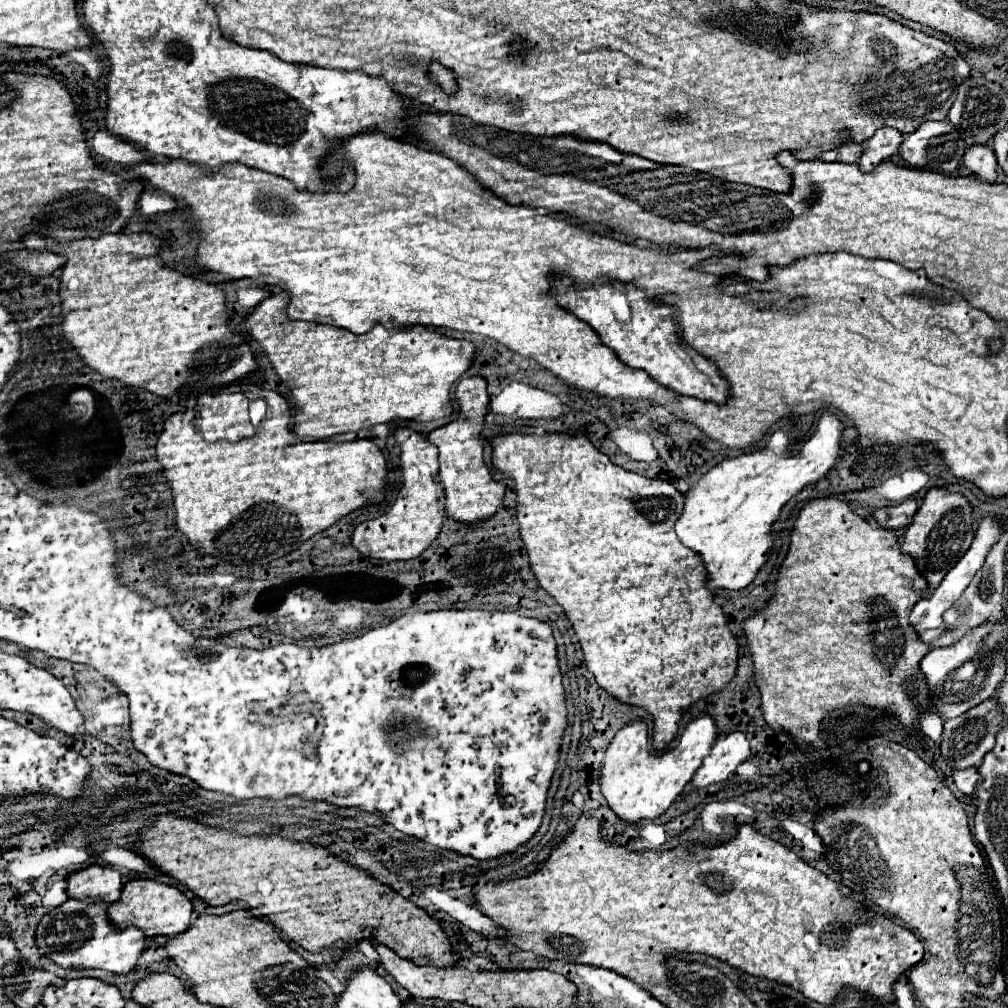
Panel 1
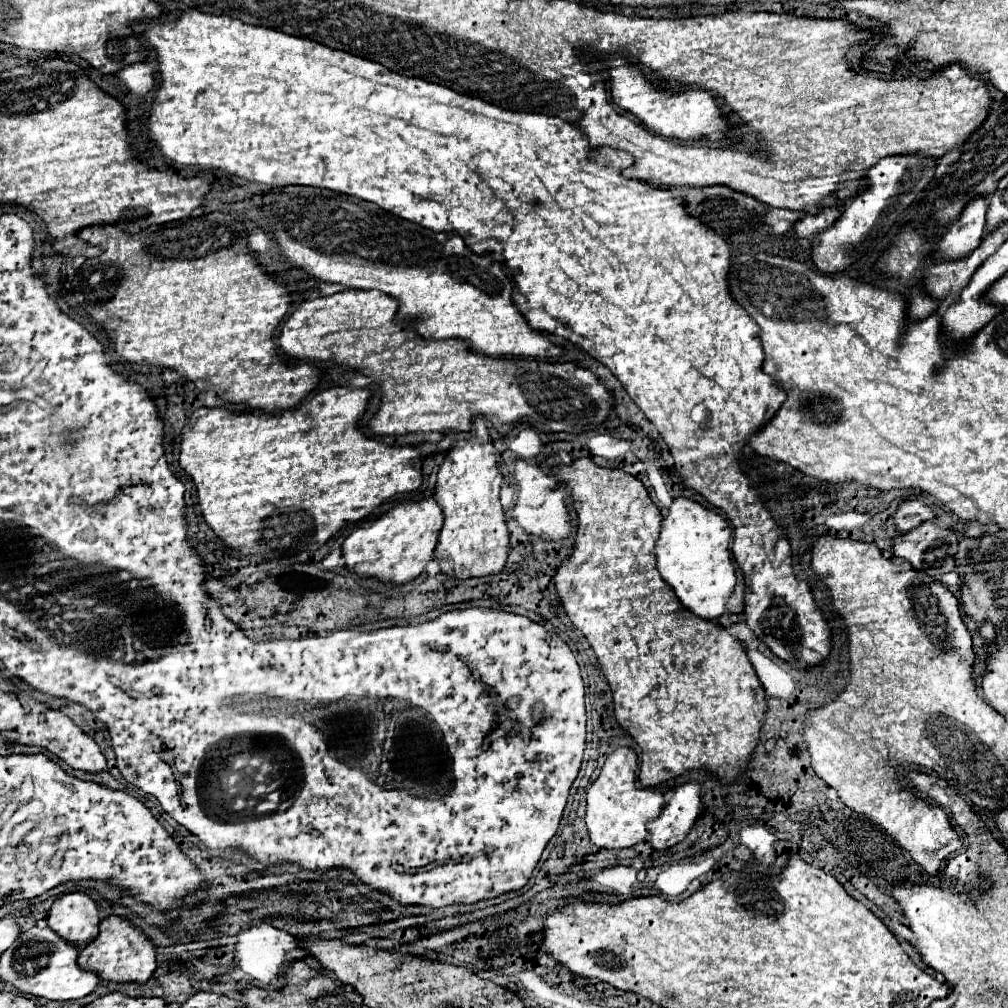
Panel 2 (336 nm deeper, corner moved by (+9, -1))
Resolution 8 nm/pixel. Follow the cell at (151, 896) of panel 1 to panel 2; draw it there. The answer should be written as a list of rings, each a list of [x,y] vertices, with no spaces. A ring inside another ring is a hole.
[[[110,915],[102,919],[98,937],[80,949],[78,963],[80,967],[98,973],[102,983],[108,983],[108,981],[144,983],[150,979],[150,975],[156,969],[156,955],[158,955],[156,945],[138,927],[134,927],[130,919],[120,915]]]

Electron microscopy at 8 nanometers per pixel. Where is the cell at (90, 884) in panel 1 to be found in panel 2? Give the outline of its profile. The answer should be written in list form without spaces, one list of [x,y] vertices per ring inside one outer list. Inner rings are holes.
[[[82,891],[64,893],[54,899],[48,913],[48,927],[78,947],[98,935],[100,915],[96,901]]]

